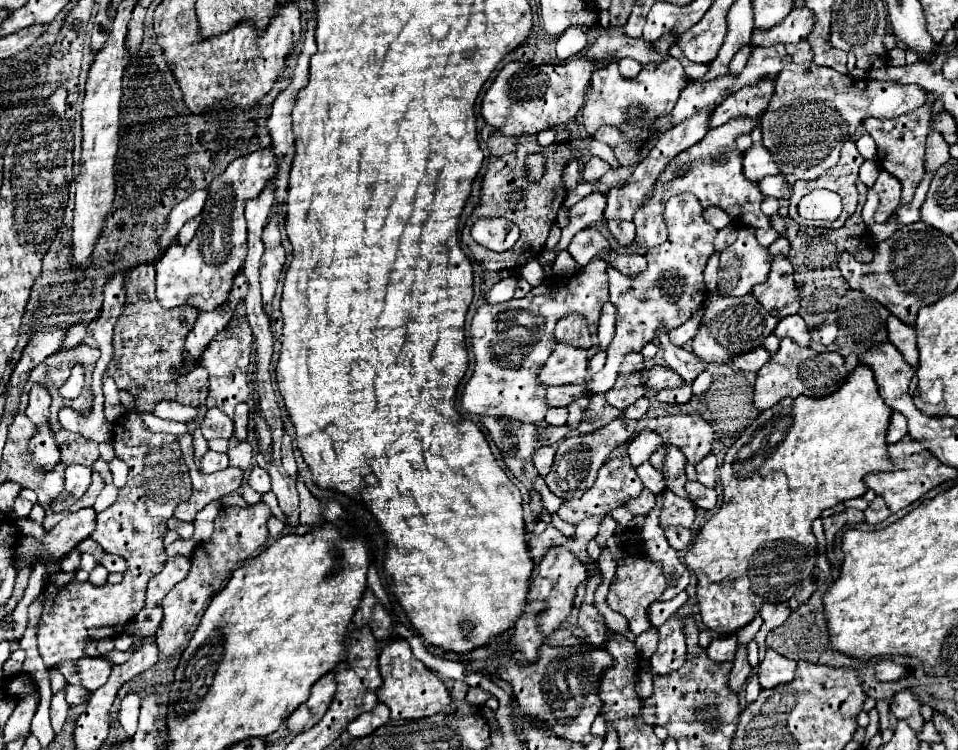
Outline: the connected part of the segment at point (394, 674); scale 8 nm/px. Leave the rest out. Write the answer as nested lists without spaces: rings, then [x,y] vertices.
[[[405,639],[389,641],[379,655],[379,673],[383,677],[383,687],[377,691],[381,703],[391,709],[391,719],[423,719],[435,713],[455,713],[455,703],[449,695],[445,683],[429,671],[419,659],[413,657],[411,647]]]

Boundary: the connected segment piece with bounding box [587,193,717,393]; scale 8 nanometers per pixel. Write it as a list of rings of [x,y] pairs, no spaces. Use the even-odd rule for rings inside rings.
[[[685,193],[669,199],[665,207],[665,223],[669,239],[663,245],[647,249],[649,267],[637,277],[625,277],[617,269],[609,269],[609,301],[617,307],[615,337],[607,349],[607,363],[603,371],[587,381],[591,393],[607,393],[617,379],[617,369],[627,353],[639,353],[645,343],[657,337],[657,329],[671,331],[691,319],[705,303],[703,269],[713,253],[713,239],[717,229],[703,217],[703,207],[697,197]]]

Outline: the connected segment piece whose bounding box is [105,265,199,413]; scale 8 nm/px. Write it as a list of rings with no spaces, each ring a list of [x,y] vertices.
[[[139,265],[125,275],[125,295],[127,299],[113,335],[115,355],[105,375],[113,377],[119,389],[125,389],[135,397],[139,411],[153,413],[159,401],[177,399],[175,377],[181,373],[185,361],[185,337],[193,329],[199,311],[185,305],[177,309],[163,309],[155,297],[153,265]]]

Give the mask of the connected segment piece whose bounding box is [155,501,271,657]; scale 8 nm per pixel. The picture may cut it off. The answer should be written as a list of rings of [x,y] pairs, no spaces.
[[[263,501],[255,503],[253,507],[221,507],[219,517],[215,519],[215,531],[213,531],[209,543],[205,543],[201,547],[203,559],[195,559],[195,553],[193,553],[189,577],[185,581],[177,583],[163,601],[165,617],[159,625],[159,631],[155,637],[157,637],[159,651],[169,649],[167,653],[163,653],[165,657],[171,657],[175,651],[179,651],[187,645],[187,639],[199,625],[197,617],[201,615],[201,611],[205,611],[209,601],[225,587],[231,573],[241,563],[245,563],[249,557],[253,557],[259,547],[265,545],[265,541],[269,537],[269,531],[267,531],[269,517],[271,517],[271,509]]]

